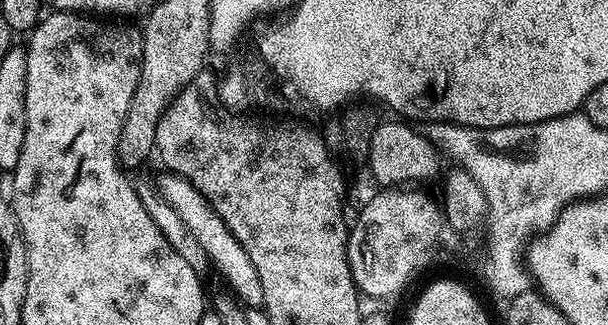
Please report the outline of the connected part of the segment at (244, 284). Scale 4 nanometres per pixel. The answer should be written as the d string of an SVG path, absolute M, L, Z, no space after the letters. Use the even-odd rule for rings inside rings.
M165 172L162 175L161 179L156 179L157 190L167 200L167 204L171 204L171 208L175 208L175 212L179 212L183 224L187 224L187 232L191 232L191 236L195 236L195 240L199 240L203 252L207 252L212 269L218 270L229 281L230 288L234 290L230 291L246 307L264 307L263 280L259 280L259 272L255 272L255 264L251 264L251 256L247 256L243 244L239 244L239 240L235 240L231 228L227 228L227 224L223 224L219 212L215 212L215 208L208 200L185 178L172 172Z

